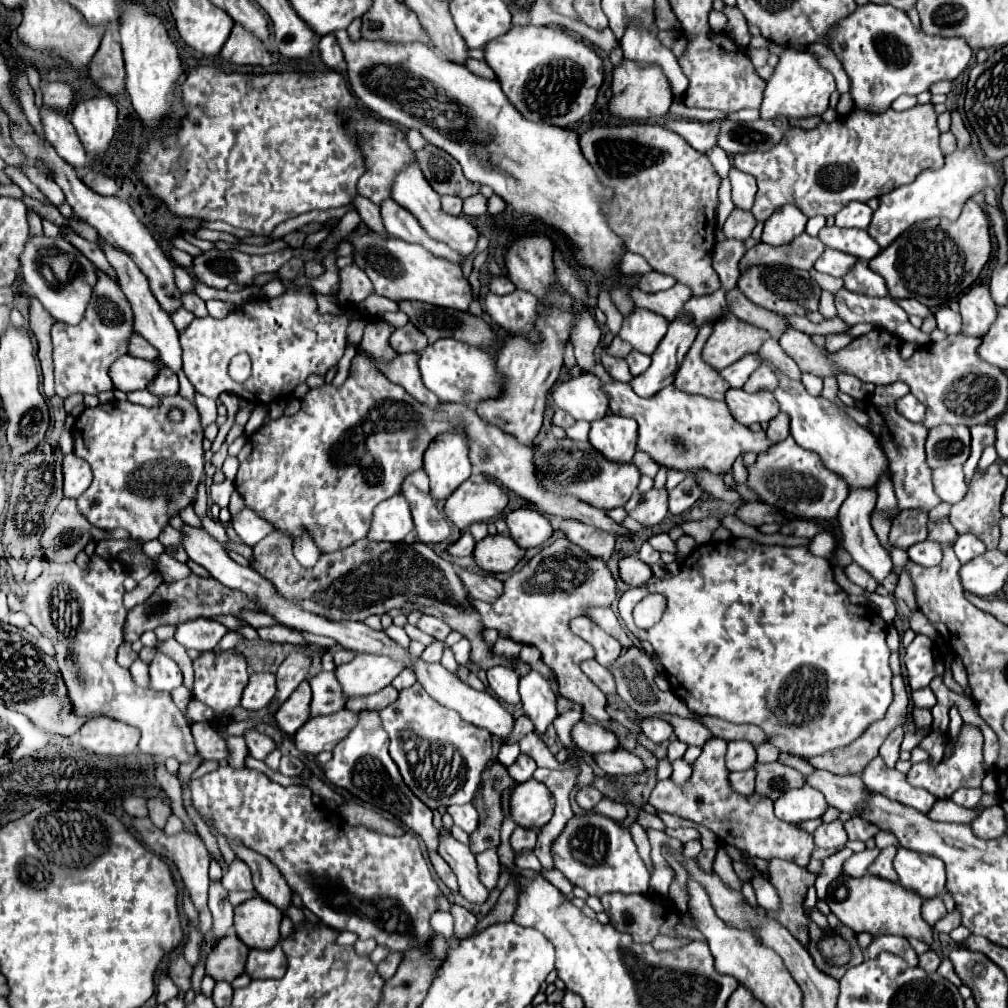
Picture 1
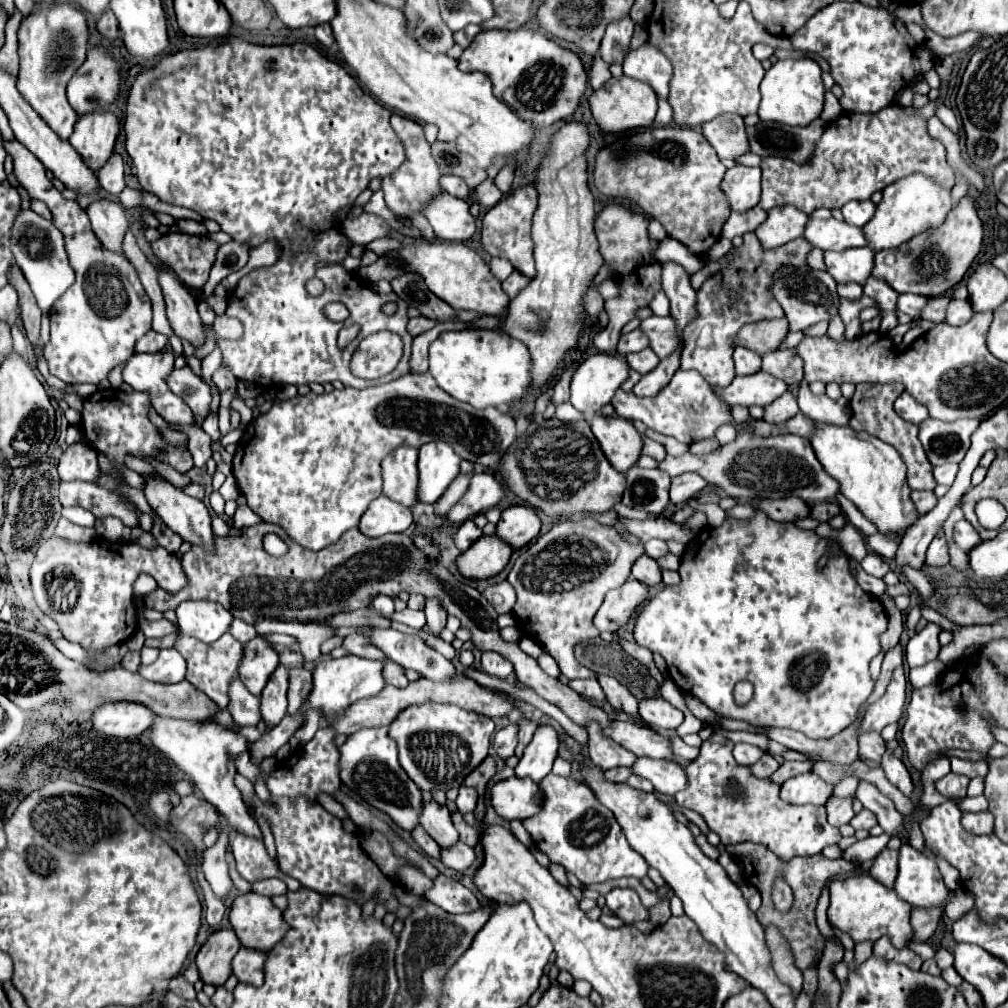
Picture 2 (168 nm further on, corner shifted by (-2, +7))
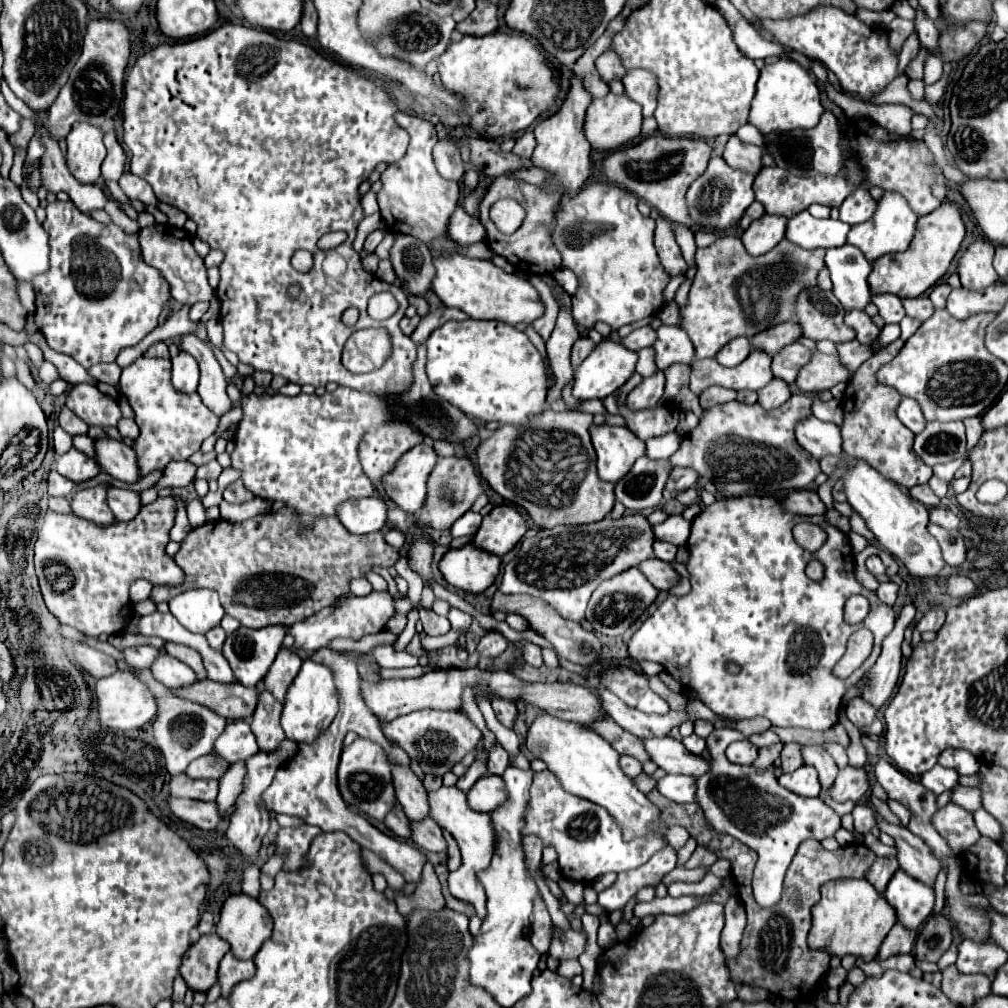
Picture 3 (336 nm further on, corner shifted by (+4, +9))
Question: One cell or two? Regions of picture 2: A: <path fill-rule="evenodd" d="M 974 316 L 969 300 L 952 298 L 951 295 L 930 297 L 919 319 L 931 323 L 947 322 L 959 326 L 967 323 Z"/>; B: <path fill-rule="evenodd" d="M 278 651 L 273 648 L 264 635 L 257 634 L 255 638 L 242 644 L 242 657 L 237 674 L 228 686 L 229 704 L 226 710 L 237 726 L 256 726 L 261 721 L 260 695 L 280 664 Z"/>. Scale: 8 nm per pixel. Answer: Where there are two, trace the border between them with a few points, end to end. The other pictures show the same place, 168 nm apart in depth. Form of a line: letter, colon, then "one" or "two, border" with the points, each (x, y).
A: two, border (952, 298), (945, 309), (946, 321)
B: two, border (236, 676), (247, 688), (259, 698)

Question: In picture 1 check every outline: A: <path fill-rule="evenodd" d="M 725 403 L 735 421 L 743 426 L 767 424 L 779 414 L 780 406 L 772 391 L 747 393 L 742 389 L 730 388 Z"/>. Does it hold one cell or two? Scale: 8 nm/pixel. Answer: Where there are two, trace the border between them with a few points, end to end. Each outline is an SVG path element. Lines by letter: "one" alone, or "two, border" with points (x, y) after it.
A: one

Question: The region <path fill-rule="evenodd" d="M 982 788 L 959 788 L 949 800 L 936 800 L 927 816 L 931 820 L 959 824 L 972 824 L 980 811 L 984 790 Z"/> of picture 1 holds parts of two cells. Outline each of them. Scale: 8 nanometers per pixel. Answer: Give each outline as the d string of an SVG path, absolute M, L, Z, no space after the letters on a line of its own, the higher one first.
M959 788L951 796L951 800L967 809L976 809L981 806L984 790L982 788Z
M951 799L949 800L936 800L935 805L931 808L927 816L931 820L940 822L951 822L959 824L972 824L979 815L979 809L967 809L963 806L955 804Z

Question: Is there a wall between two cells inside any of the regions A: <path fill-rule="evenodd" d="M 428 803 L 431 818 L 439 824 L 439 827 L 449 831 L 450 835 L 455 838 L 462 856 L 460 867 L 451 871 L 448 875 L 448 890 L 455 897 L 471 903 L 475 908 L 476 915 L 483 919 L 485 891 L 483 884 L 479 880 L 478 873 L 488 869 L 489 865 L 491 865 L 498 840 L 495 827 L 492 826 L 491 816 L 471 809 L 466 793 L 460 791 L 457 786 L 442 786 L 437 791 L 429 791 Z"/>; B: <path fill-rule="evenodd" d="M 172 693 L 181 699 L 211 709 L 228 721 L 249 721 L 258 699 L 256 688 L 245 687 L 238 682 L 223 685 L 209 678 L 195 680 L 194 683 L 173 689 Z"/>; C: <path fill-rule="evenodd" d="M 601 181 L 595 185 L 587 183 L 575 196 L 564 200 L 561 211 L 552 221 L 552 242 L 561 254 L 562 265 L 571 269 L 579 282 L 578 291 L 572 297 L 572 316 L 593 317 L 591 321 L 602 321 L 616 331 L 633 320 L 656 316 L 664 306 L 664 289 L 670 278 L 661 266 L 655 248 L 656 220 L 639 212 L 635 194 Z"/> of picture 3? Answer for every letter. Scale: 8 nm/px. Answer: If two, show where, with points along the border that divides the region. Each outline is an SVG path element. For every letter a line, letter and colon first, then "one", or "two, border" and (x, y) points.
A: one
B: one
C: one

